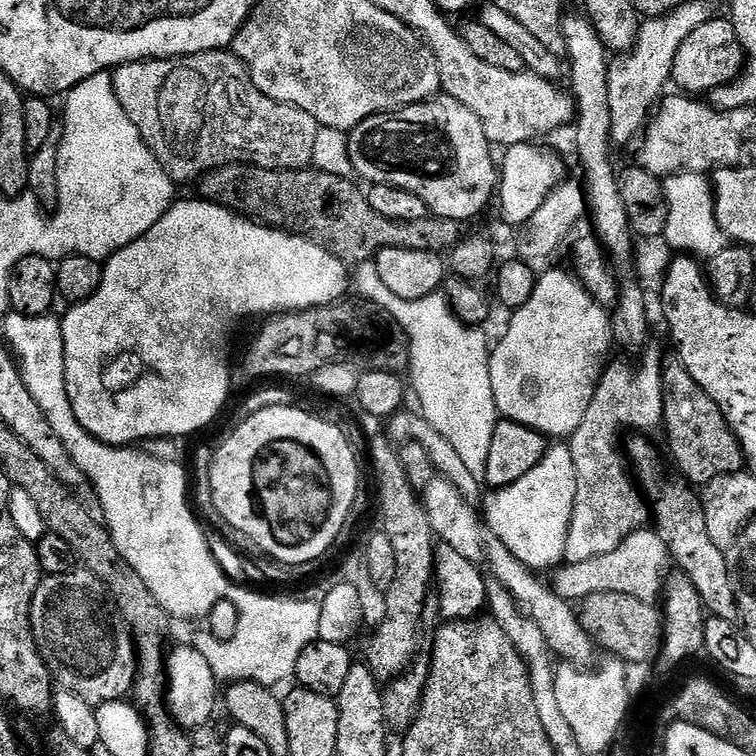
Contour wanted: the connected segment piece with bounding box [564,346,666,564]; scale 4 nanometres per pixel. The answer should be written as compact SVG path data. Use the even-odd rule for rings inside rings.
M652 347L643 349L644 357L637 368L632 364L612 363L605 367L600 385L586 410L586 418L582 418L582 426L578 426L570 438L576 467L576 502L564 551L564 560L569 564L586 562L610 554L610 550L618 550L630 533L641 531L647 520L649 523L650 504L630 471L622 451L622 437L629 430L652 434L664 423L663 367L666 360Z

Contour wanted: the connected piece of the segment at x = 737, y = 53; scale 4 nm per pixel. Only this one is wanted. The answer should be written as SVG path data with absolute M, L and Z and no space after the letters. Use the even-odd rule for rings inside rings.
M717 18L706 22L706 26L698 26L679 47L671 83L677 84L680 87L677 89L684 94L711 94L715 88L725 88L740 79L744 67L745 52L731 19Z

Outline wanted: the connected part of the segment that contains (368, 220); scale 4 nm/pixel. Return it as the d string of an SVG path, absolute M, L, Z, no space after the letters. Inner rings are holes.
M227 164L207 172L199 181L199 195L214 204L221 204L231 212L255 220L257 224L266 224L269 228L279 228L281 232L293 232L296 236L304 236L322 246L334 258L343 260L345 265L355 266L375 261L376 255L387 248L402 250L427 250L427 252L447 253L456 247L462 239L461 221L447 220L441 216L429 215L418 222L398 222L390 218L382 218L374 206L370 206L367 195L352 185L347 176L335 176L315 170L286 170L285 168L260 168L256 164Z

